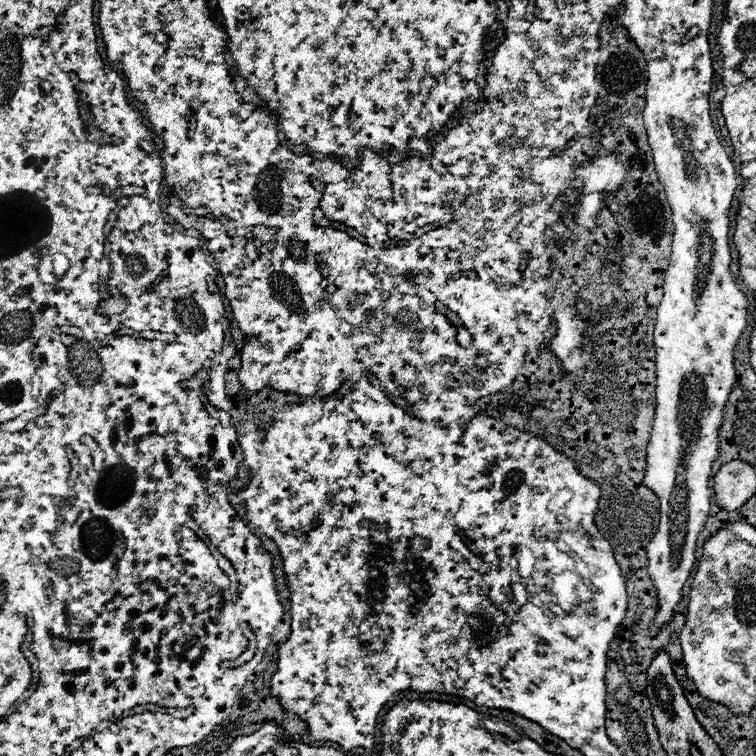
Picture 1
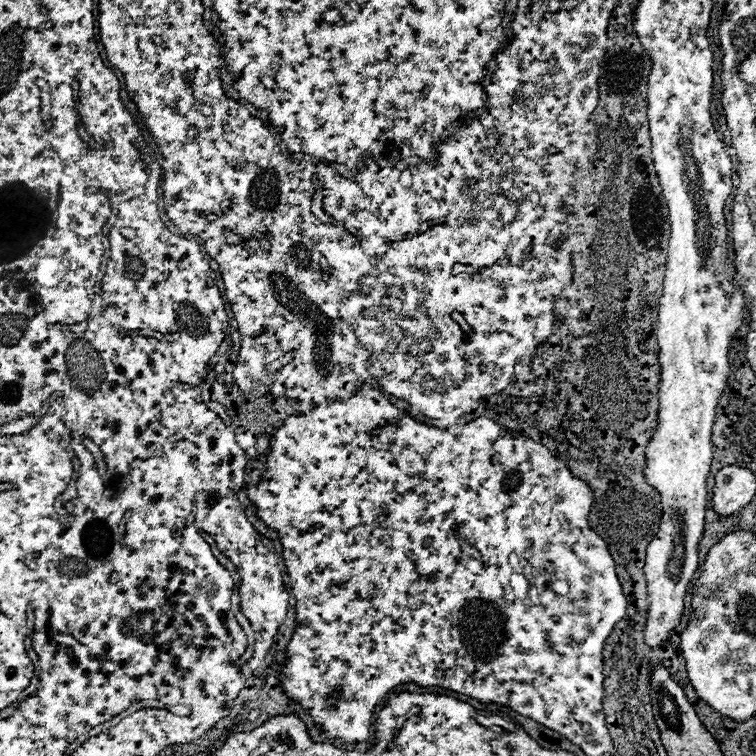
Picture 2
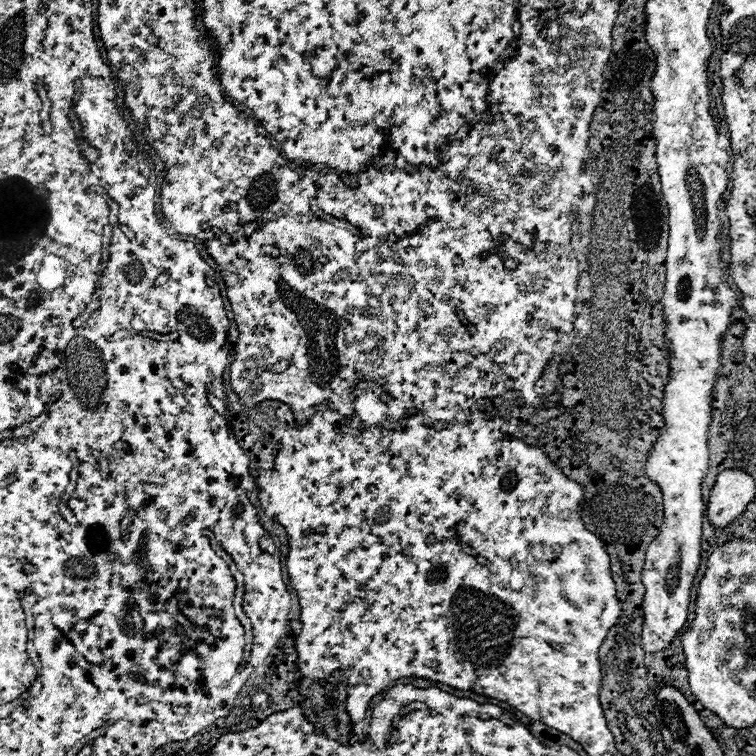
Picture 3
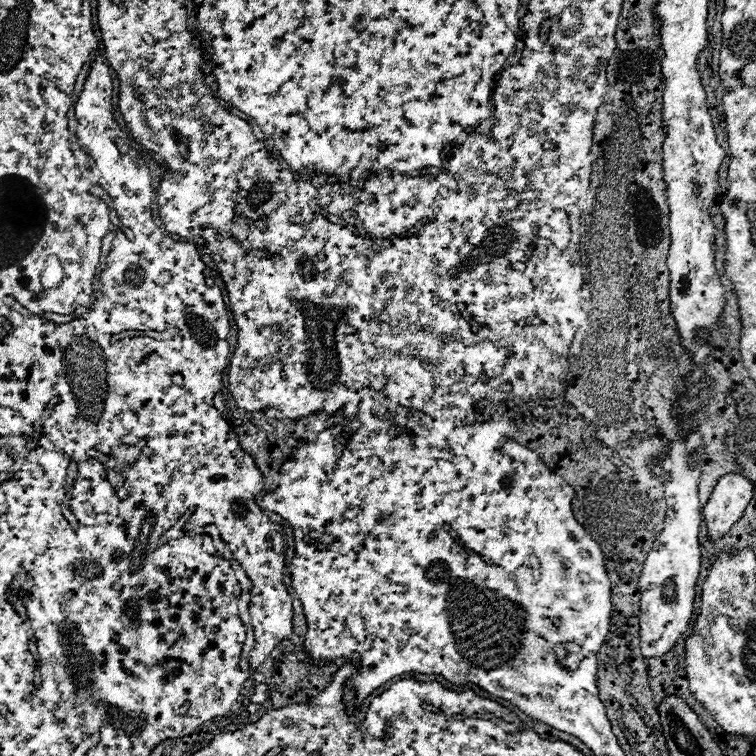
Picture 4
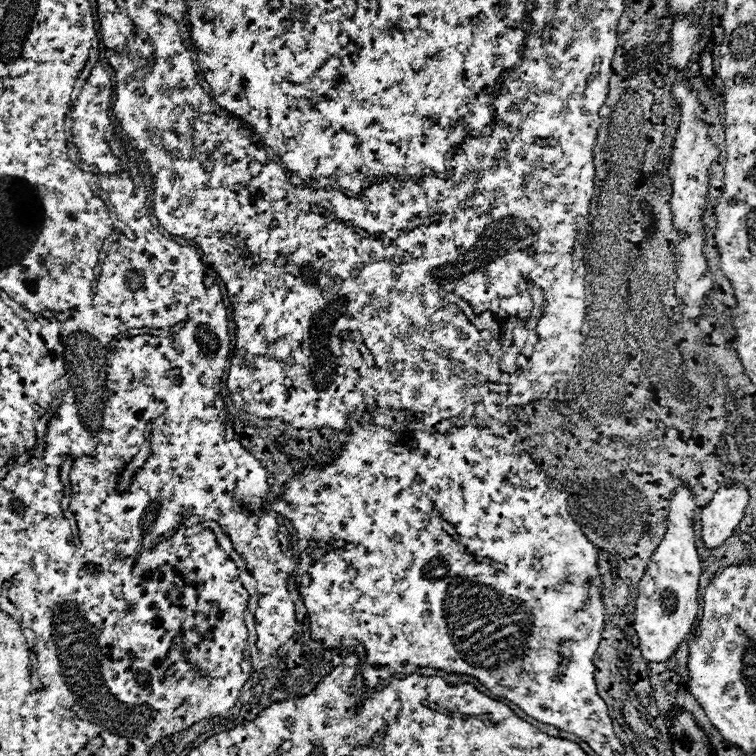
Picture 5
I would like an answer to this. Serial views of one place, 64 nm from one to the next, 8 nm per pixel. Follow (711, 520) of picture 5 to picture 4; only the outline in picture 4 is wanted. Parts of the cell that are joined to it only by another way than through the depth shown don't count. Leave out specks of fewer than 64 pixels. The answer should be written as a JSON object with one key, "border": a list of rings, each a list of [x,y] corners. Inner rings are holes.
{"border":[[[724,474],[718,480],[708,504],[702,510],[712,540],[728,534],[732,524],[742,518],[748,502],[752,500],[752,492],[752,482],[740,474]]]}

